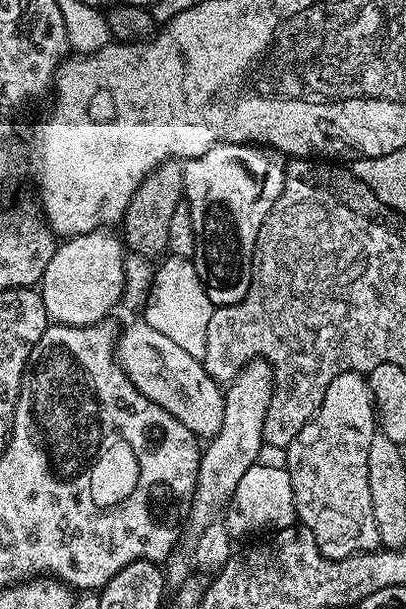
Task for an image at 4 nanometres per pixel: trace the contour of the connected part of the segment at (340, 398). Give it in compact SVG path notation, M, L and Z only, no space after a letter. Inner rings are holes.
M345 372L328 382L324 402L285 449L297 519L312 530L320 554L329 560L372 552L382 544L372 510L372 490L368 490L368 450L374 435L376 417L370 381L361 372Z

